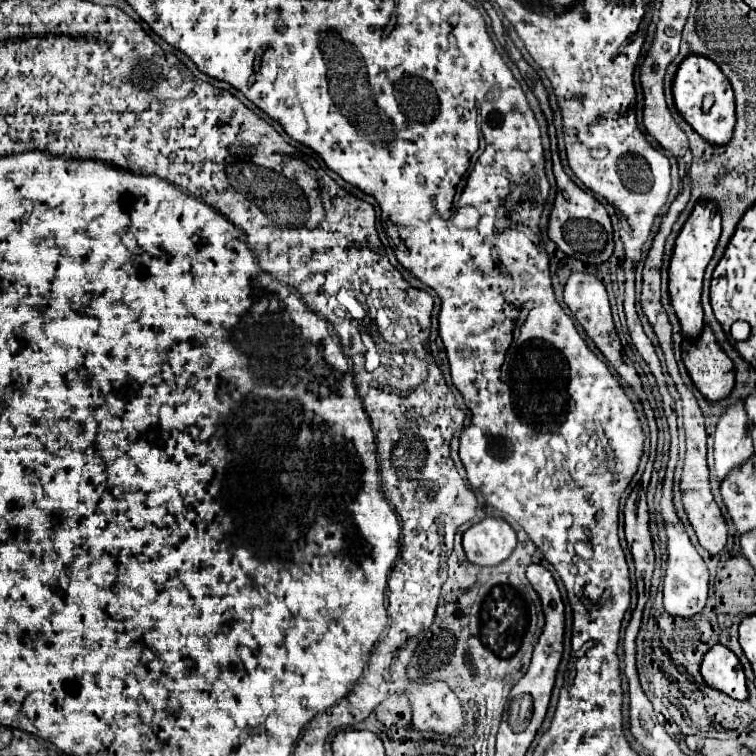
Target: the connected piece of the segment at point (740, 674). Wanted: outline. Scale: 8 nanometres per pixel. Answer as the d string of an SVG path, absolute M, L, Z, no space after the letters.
M714 645L702 661L702 669L700 669L704 681L730 695L732 699L744 701L748 699L748 691L746 691L746 677L744 677L744 669L742 663L738 661L738 657L726 649L724 645Z

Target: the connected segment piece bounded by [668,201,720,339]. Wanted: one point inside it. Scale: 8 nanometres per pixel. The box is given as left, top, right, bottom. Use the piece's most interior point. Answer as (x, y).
(695, 245)

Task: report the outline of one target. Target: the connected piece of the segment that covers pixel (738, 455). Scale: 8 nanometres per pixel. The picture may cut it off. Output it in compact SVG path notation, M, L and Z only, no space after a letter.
M736 403L720 417L714 433L714 471L718 483L722 483L730 471L744 465L752 455L754 447L752 437L748 435L744 403Z

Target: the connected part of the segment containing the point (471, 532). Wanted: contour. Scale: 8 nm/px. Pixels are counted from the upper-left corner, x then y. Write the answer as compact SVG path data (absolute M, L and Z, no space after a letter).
M486 517L480 523L472 525L464 533L462 541L470 563L492 567L512 555L516 547L516 533L504 519Z

